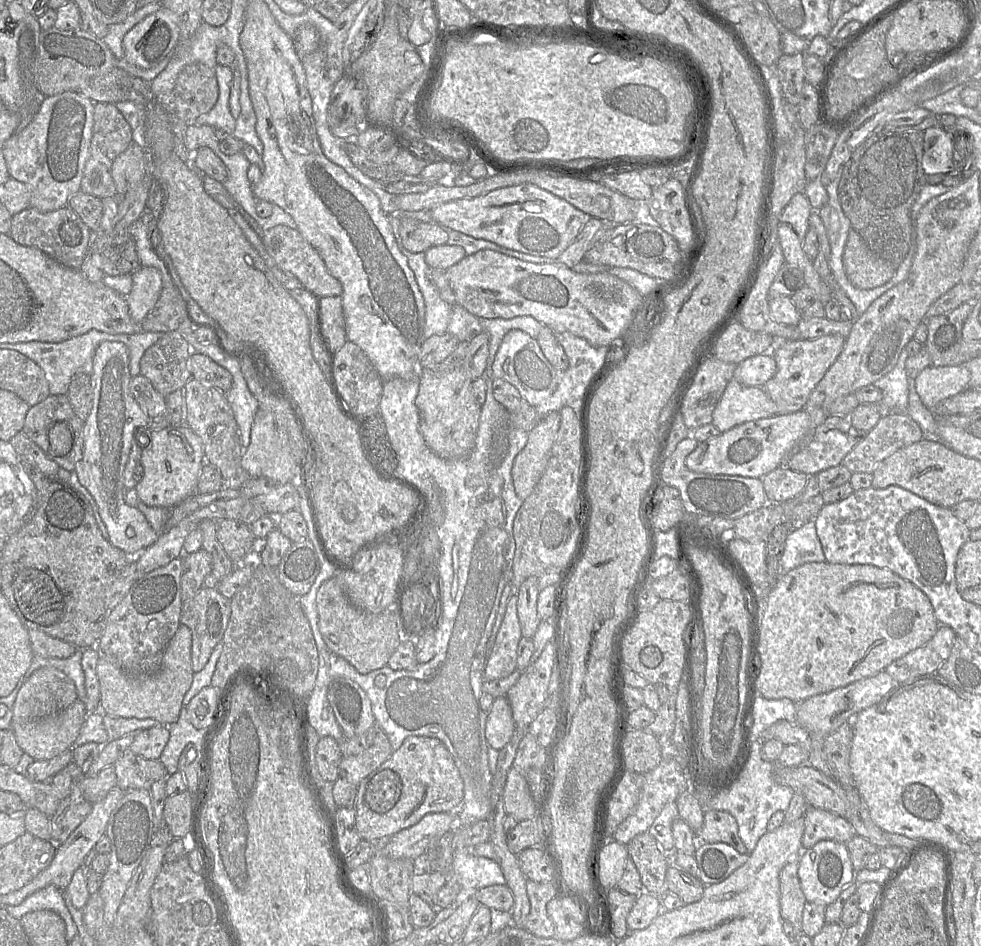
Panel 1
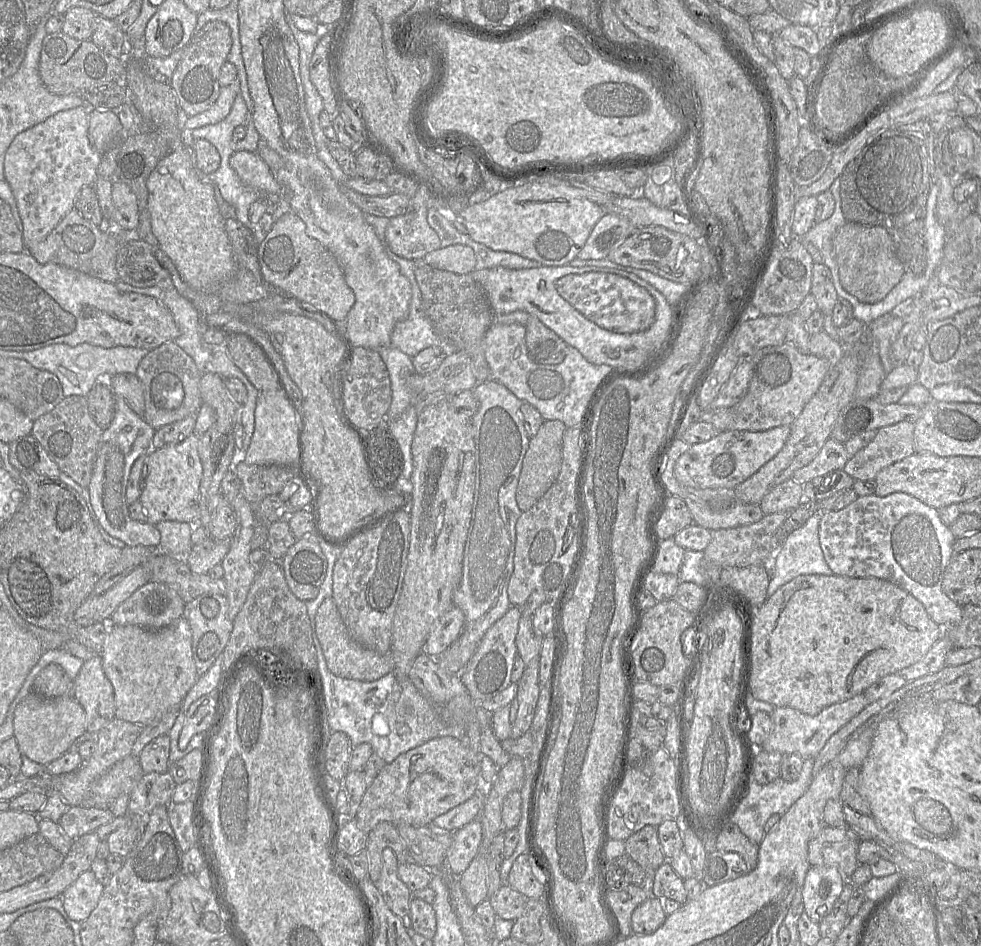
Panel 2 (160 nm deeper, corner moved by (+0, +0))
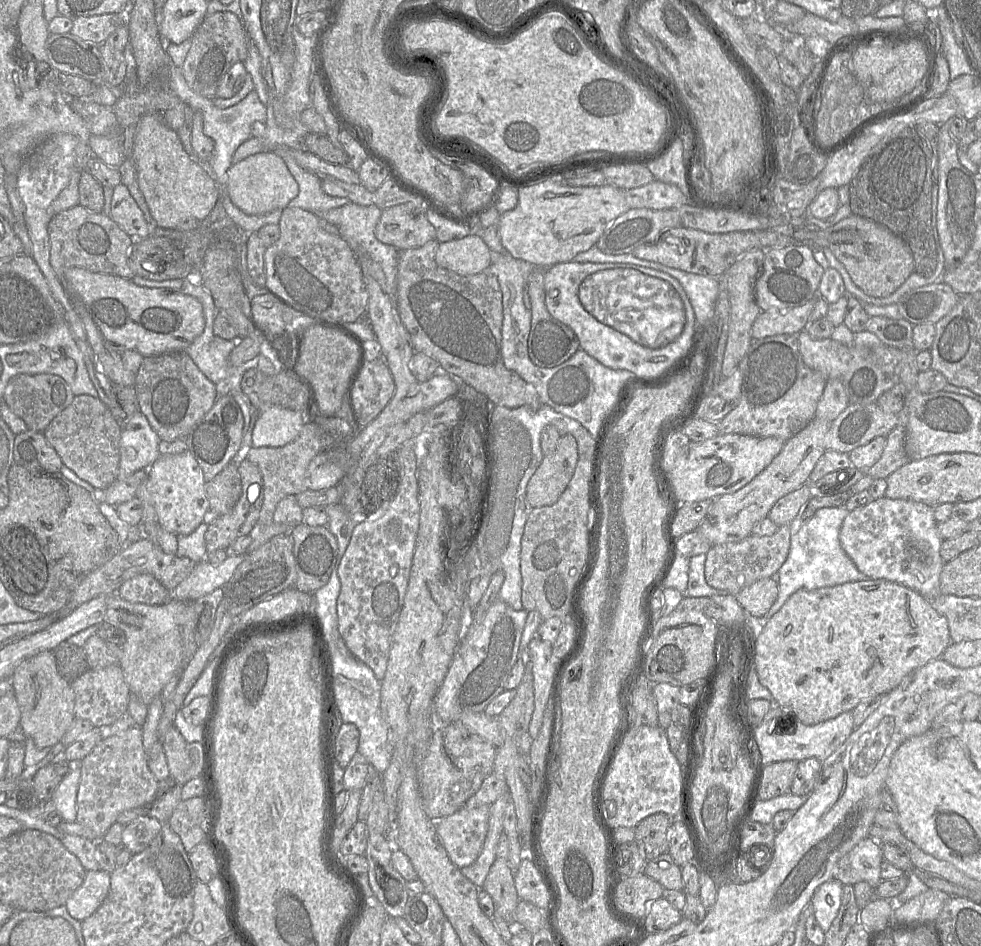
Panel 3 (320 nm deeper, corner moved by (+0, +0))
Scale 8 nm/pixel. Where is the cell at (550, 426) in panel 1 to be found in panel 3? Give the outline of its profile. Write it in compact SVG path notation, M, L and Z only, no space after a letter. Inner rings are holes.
M571 434L561 435L555 452L543 457L540 465L528 481L526 500L532 508L551 506L558 501L573 477L578 459L579 452L576 439Z

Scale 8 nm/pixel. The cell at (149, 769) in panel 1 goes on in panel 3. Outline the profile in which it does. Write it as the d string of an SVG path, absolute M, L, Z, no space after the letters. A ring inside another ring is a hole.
M171 776L159 781L155 798L144 806L146 815L168 824L174 809L182 801L182 786Z

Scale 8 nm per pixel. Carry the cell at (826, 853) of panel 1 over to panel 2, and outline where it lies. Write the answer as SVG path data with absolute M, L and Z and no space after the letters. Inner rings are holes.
M835 867L809 868L803 884L803 900L804 910L813 921L819 923L831 913L847 881Z

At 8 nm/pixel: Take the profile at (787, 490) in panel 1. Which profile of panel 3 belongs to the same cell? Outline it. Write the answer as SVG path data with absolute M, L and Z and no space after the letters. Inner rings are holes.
M807 482L776 501L767 517L778 527L791 524L811 497L811 488Z

